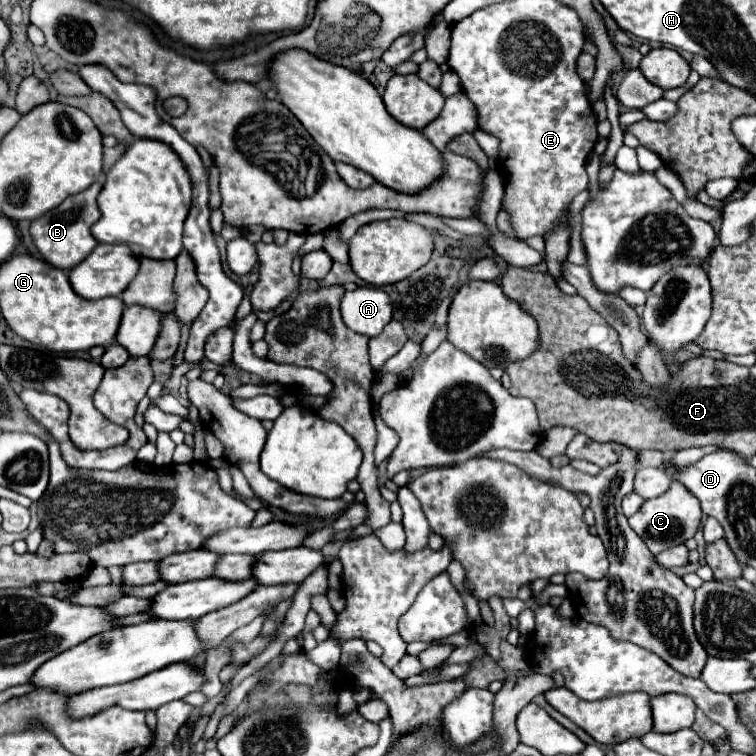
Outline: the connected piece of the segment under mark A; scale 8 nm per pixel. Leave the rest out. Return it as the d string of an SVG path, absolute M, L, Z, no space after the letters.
M357 287L355 291L347 291L343 295L341 315L351 331L367 337L377 337L391 321L391 297L377 287Z

